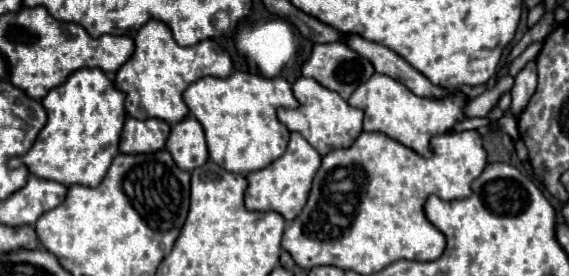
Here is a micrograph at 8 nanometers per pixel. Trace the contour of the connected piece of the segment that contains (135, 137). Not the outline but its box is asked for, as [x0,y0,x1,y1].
[120,118,170,154]

